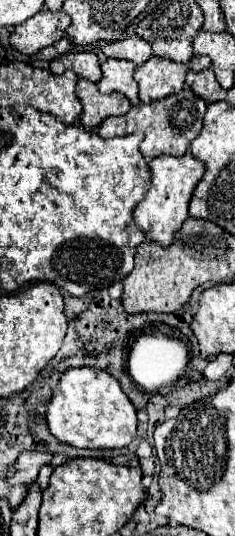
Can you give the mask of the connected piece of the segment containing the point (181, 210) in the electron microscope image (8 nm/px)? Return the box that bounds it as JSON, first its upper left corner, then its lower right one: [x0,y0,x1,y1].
[134,153,204,245]

